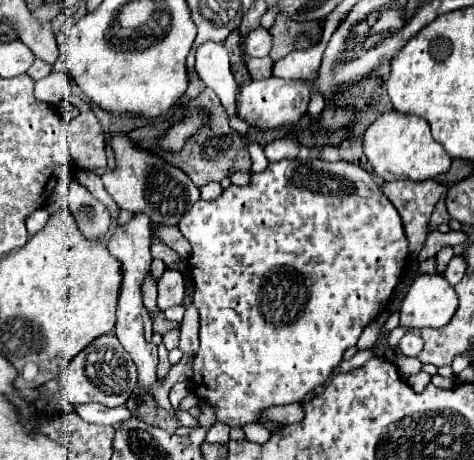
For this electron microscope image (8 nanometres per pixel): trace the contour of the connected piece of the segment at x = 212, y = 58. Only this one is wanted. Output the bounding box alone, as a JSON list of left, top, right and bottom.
[195,42,249,138]

